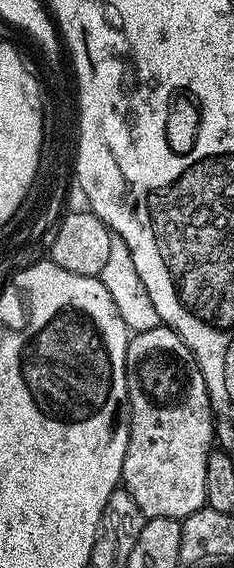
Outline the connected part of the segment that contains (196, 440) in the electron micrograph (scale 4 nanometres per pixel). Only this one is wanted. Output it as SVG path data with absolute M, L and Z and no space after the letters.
M166 327L136 333L127 343L129 443L122 488L133 495L144 518L184 518L207 504L205 463L213 451L215 415L193 351Z

